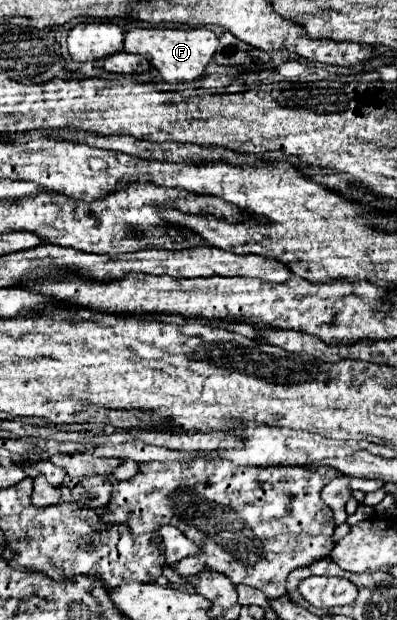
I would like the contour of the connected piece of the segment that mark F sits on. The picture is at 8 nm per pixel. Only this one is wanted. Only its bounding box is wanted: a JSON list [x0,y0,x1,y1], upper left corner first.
[124,28,218,82]

